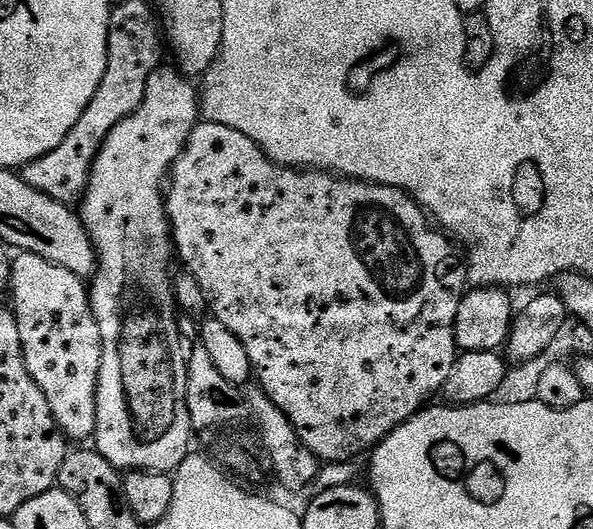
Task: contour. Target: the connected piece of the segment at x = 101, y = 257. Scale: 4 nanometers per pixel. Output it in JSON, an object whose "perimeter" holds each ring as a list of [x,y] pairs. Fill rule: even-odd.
{"perimeter":[[[161,67],[153,71],[148,80],[146,95],[142,99],[138,111],[134,111],[134,115],[124,117],[118,123],[118,127],[114,127],[114,131],[110,131],[110,135],[106,135],[106,139],[92,164],[92,170],[88,176],[88,185],[84,188],[78,201],[80,222],[84,224],[92,240],[92,246],[96,249],[96,271],[90,278],[90,296],[94,317],[98,319],[98,331],[102,331],[102,363],[100,364],[98,391],[96,392],[94,448],[114,468],[121,471],[172,475],[175,474],[177,467],[182,463],[182,459],[186,459],[193,448],[192,436],[194,436],[194,430],[190,419],[190,411],[188,410],[188,357],[186,356],[186,345],[184,349],[183,343],[180,342],[180,325],[176,322],[178,306],[174,288],[174,268],[172,269],[172,261],[174,265],[174,242],[172,239],[172,225],[168,222],[168,206],[166,204],[166,182],[171,174],[172,164],[175,163],[180,152],[186,147],[190,135],[195,131],[202,117],[200,93],[197,86],[195,89],[192,85],[195,84],[176,67],[171,67],[171,69]]]}

